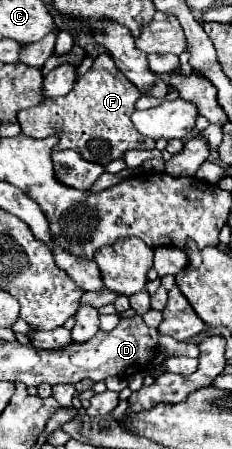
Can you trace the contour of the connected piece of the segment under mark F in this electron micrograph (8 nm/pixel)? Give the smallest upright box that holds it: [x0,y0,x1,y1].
[18,53,156,165]

